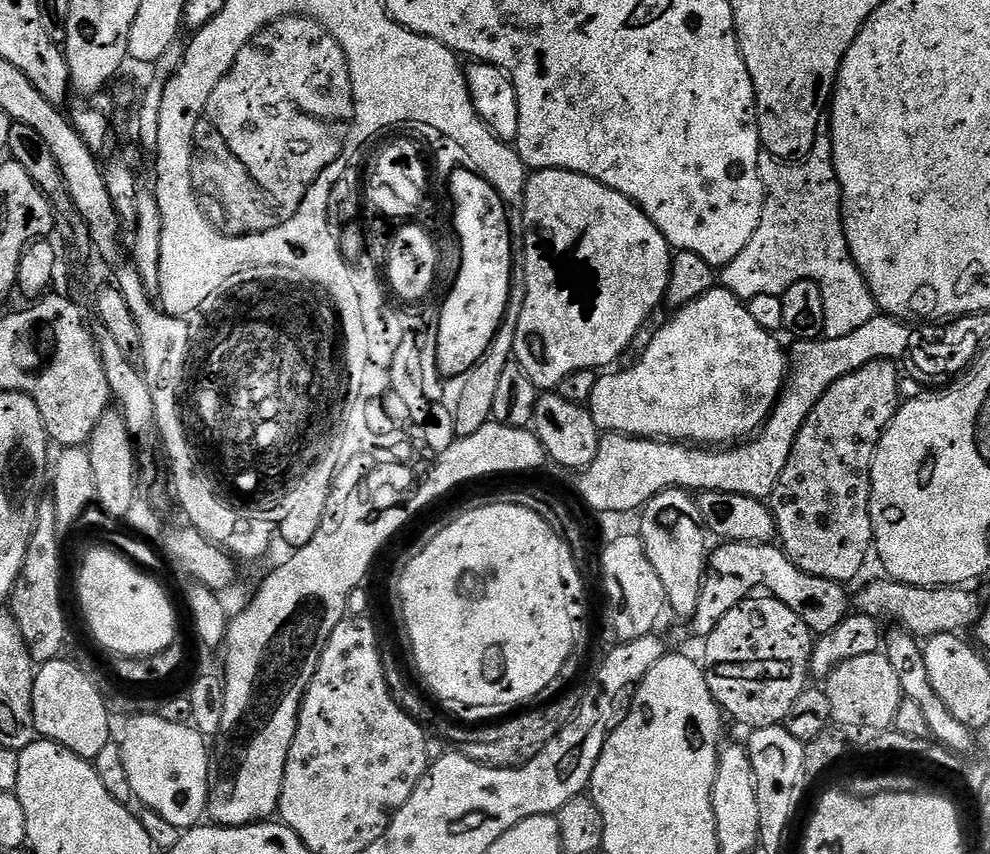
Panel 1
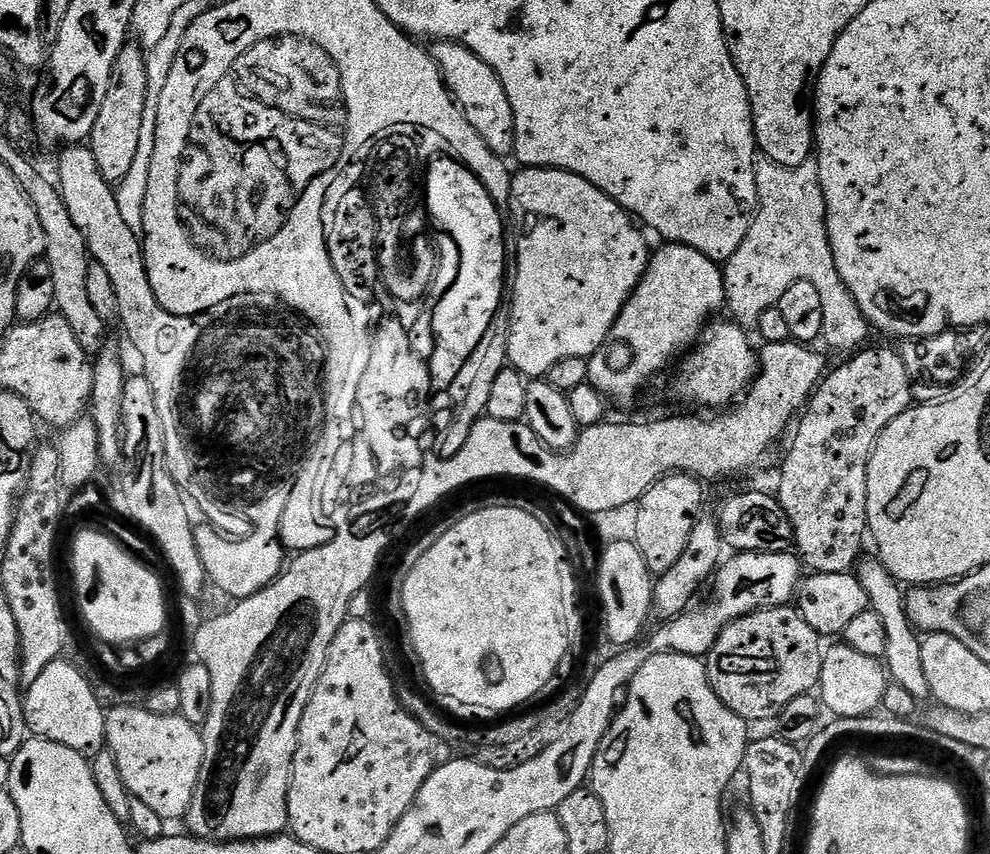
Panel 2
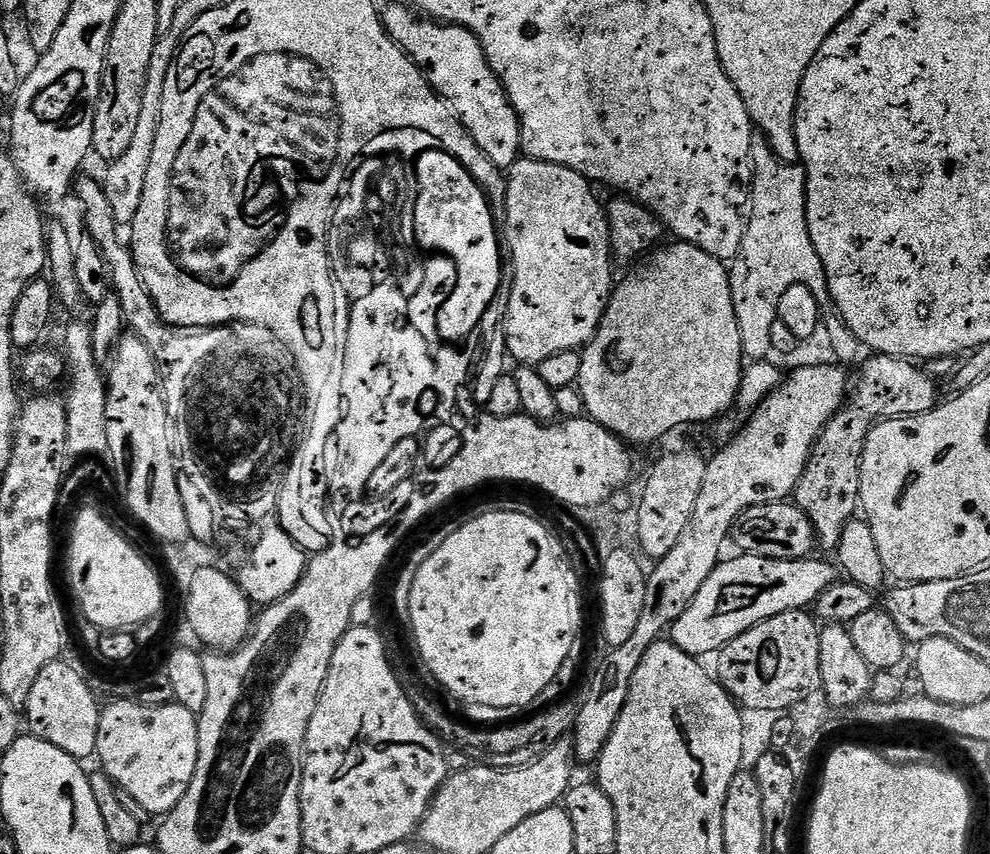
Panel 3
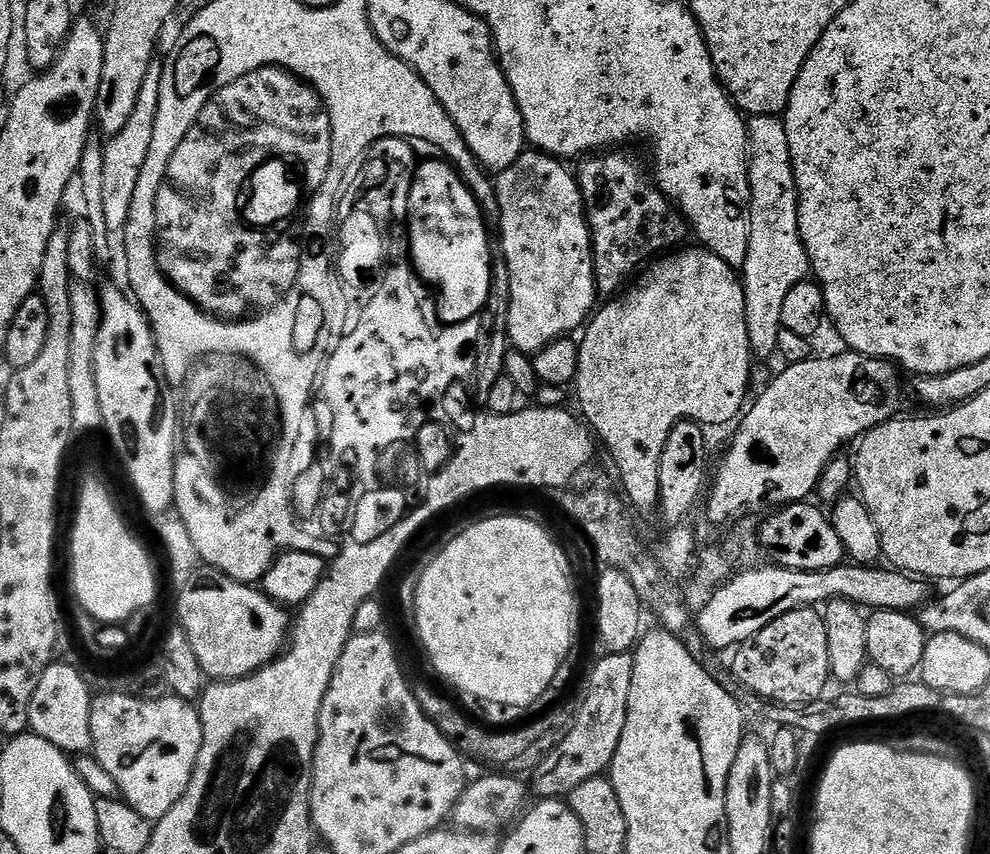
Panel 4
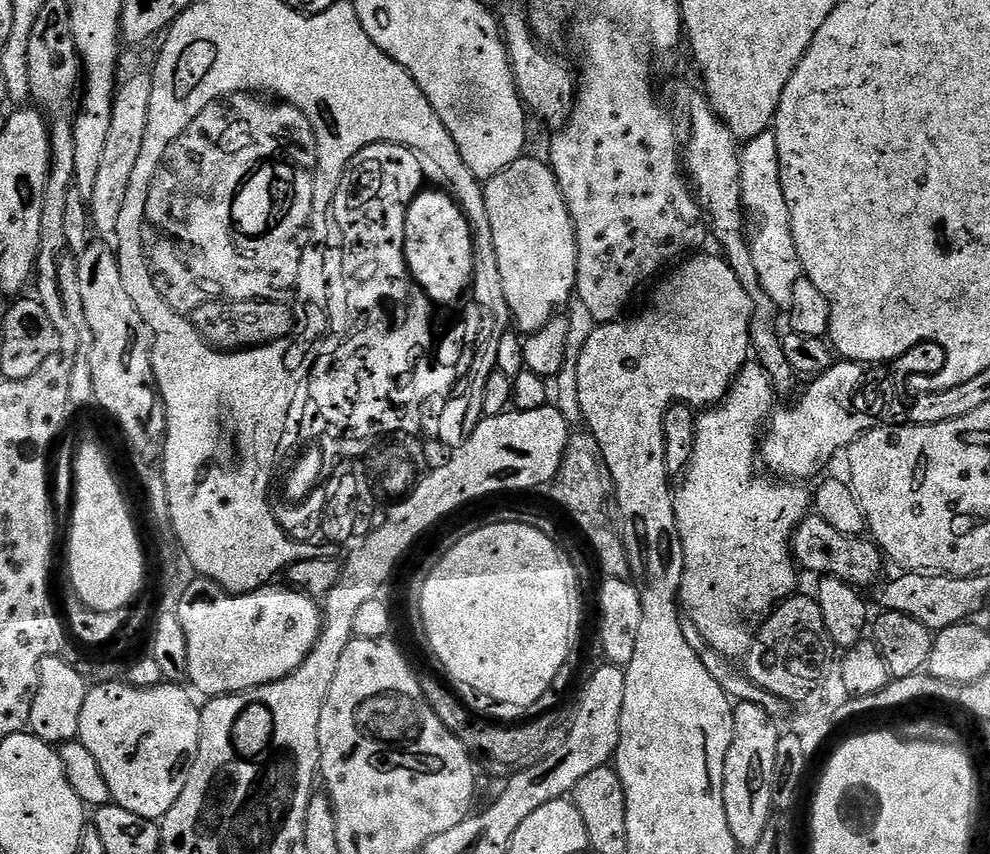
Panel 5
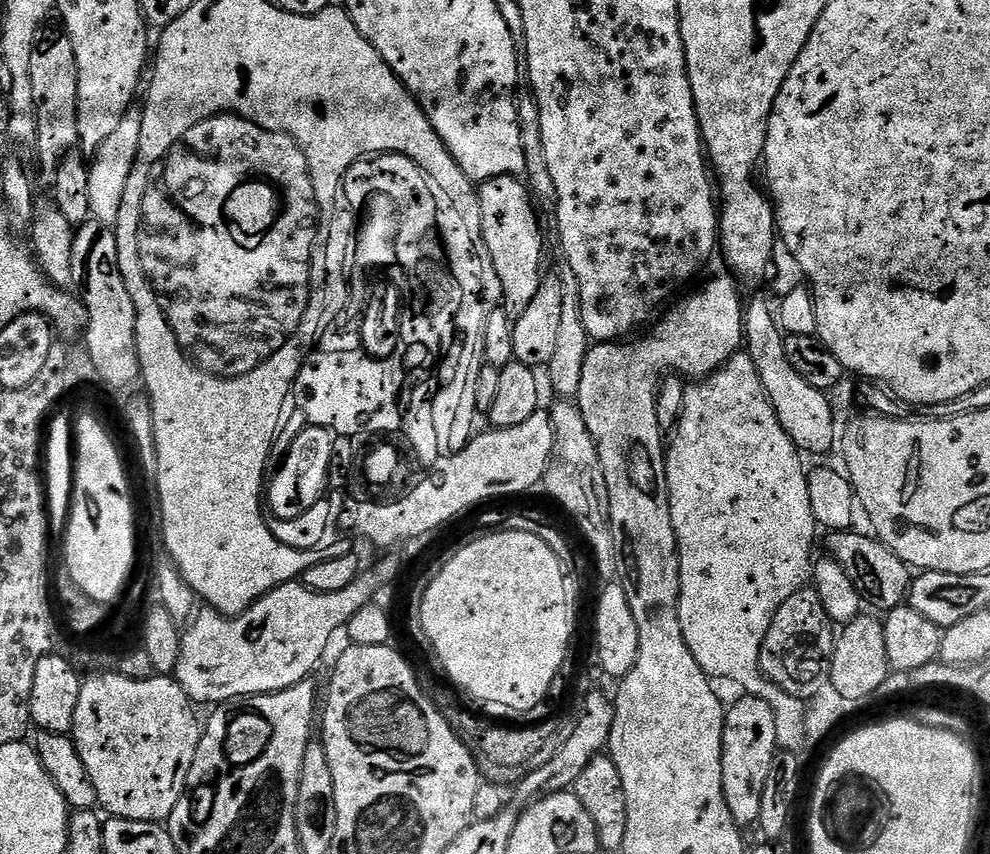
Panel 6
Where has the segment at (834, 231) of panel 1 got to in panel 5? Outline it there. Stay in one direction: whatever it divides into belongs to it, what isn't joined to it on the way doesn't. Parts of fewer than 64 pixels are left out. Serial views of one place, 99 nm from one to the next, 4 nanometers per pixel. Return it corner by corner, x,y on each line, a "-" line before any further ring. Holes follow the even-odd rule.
769,130
758,134
758,138
743,141
740,148
740,185
747,215
751,223
752,220
756,223
756,229
750,232
754,270
758,270
758,282
762,282
762,290
770,294
777,309
784,310
788,307
790,294
794,294
794,282
802,279
802,269
798,250
794,246
790,208
786,206
786,198
782,194
781,180
775,131

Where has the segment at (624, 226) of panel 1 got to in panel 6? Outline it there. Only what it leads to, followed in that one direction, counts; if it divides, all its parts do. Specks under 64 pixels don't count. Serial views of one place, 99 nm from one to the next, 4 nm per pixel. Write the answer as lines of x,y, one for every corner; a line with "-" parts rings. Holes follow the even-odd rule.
519,176
490,178
479,185
478,191
482,206
482,234
502,284
503,299
509,309
523,310
534,302
534,294
538,294
542,279
540,267
544,264
544,232
536,217
538,208
533,194

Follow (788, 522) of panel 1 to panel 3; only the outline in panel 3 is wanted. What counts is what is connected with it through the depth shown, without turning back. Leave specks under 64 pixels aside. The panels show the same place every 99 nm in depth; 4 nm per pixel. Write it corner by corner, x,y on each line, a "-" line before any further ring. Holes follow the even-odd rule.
872,354
859,365
859,368
860,377
857,380
855,377
854,387
851,389
844,407
840,409
838,414
834,414
834,418
830,418
830,422
822,430
819,438
816,439
806,470
802,474
794,493
794,503
804,511
806,518
810,518
810,522
814,526
819,547
832,553
839,549
843,531
846,530
846,526
854,519
860,508
862,454
869,430
875,424
879,424
880,421
893,420
896,416
926,414
942,400
940,388
936,385
939,383
925,369
924,373
920,369
923,367
919,363
904,360
901,356

